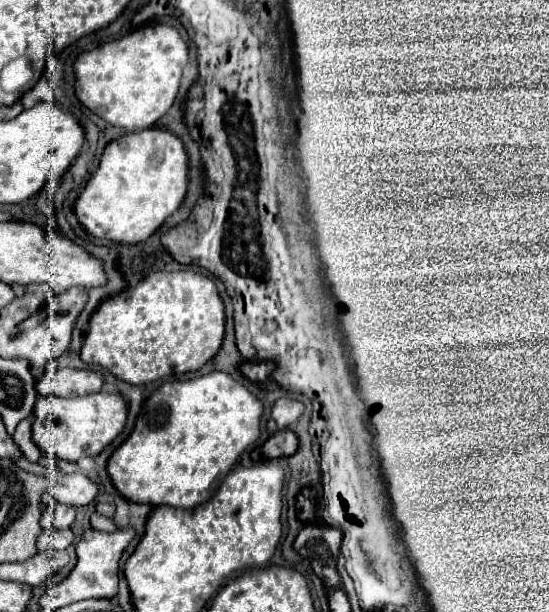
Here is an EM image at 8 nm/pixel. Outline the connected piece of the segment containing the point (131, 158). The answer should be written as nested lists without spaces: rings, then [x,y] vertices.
[[[145,129],[111,141],[95,175],[75,201],[79,223],[95,237],[117,243],[147,241],[183,203],[189,187],[189,157],[183,141],[167,129]]]

